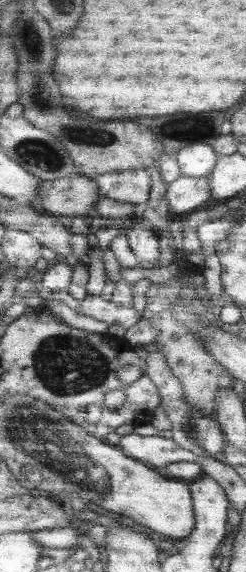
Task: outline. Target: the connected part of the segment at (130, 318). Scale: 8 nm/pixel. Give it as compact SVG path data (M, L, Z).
M87 295L80 303L81 313L99 321L105 321L109 326L121 325L129 329L142 319L142 315L132 305L122 306L101 296Z

